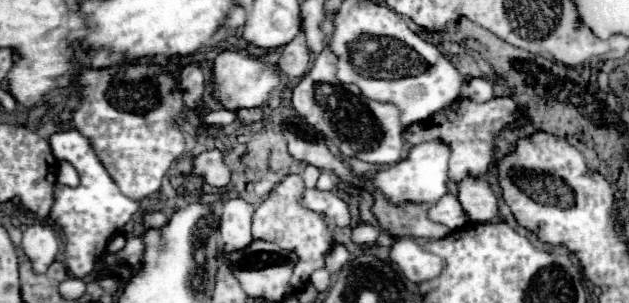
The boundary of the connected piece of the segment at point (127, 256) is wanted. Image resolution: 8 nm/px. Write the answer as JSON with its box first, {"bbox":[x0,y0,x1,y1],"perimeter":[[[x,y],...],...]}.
{"bbox":[102,236,144,266],"perimeter":[[[136,236],[136,238],[126,240],[126,246],[124,246],[120,252],[116,252],[116,254],[106,252],[106,254],[102,256],[102,260],[108,262],[108,264],[128,262],[128,264],[134,264],[134,266],[136,266],[136,264],[140,262],[142,254],[144,254],[144,242],[142,242],[142,236]]]}

